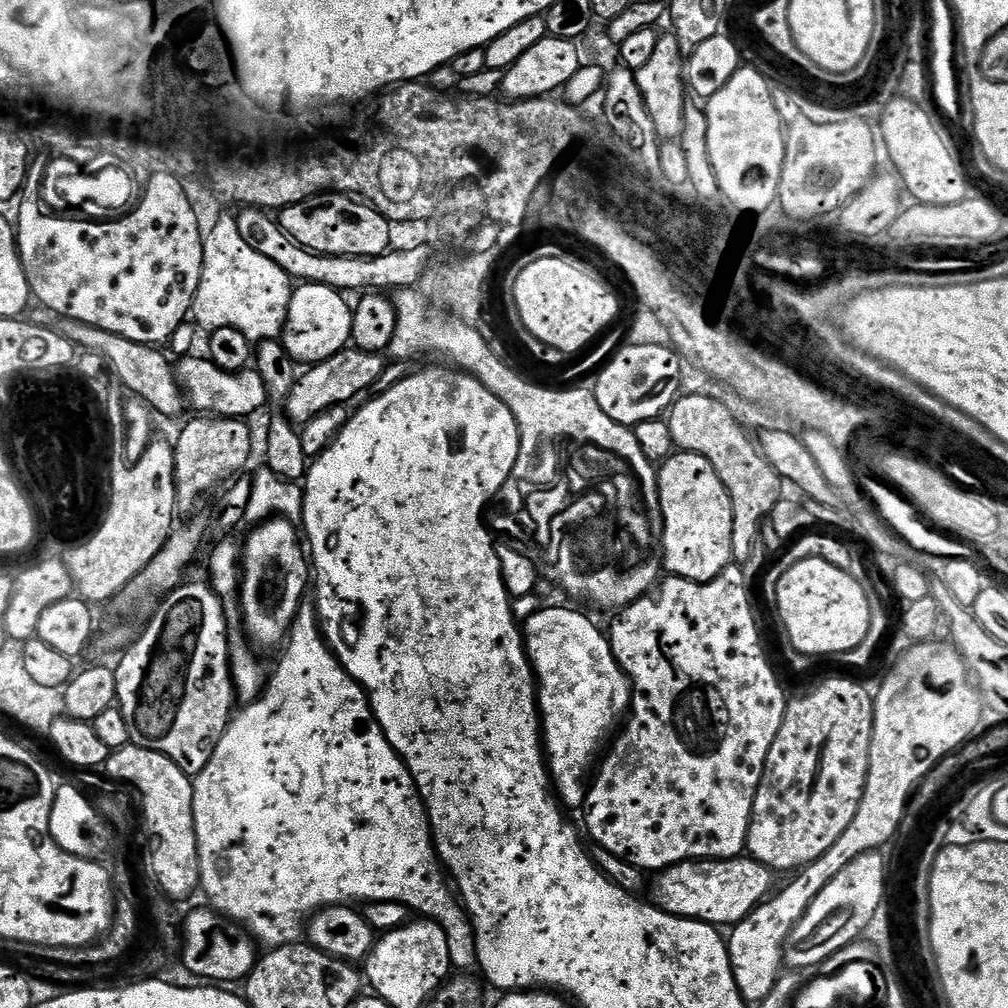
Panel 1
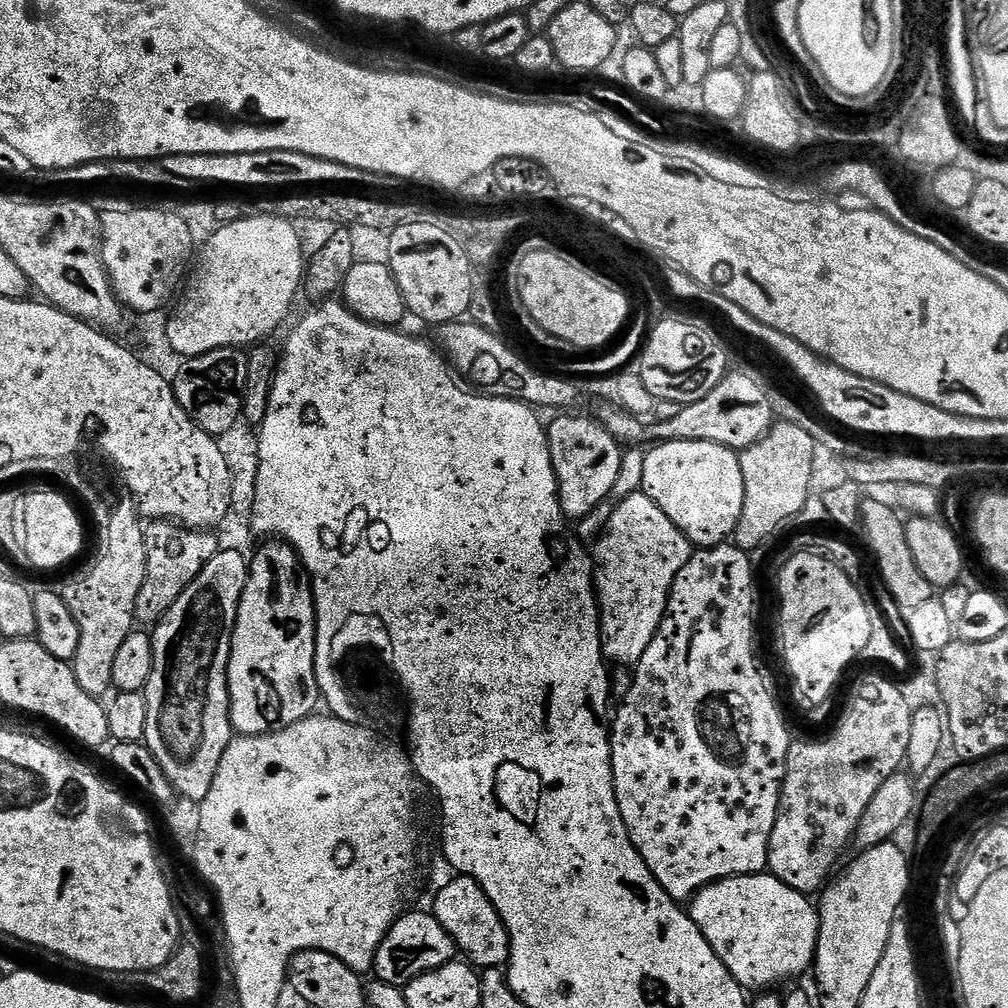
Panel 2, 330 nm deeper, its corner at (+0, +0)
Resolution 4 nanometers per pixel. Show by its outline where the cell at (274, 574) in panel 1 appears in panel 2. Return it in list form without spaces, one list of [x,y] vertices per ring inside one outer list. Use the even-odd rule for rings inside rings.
[[[287,542],[261,544],[264,545],[258,550],[256,548],[250,556],[248,581],[246,590],[240,596],[236,626],[232,630],[232,653],[228,663],[232,730],[241,736],[261,736],[277,732],[286,726],[294,726],[313,715],[322,700],[314,670],[316,605],[312,599],[311,587],[302,575],[300,557]]]

